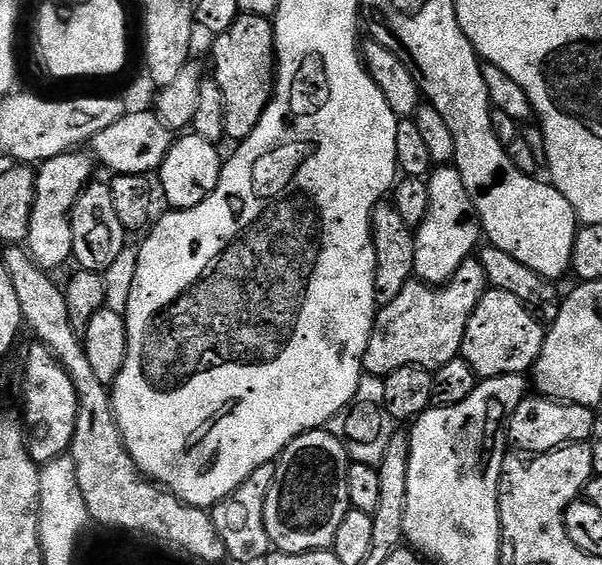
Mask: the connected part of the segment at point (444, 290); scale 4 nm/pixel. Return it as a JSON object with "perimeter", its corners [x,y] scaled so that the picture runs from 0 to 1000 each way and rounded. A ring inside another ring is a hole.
{"perimeter":[[[792,457],[774,460],[743,503],[723,506],[704,503],[693,492],[679,496],[671,506],[671,513],[664,513],[664,520],[658,520],[658,527],[651,527],[651,535],[636,538],[626,547],[621,582],[601,635],[606,664],[640,669],[645,662],[651,662],[651,655],[664,655],[664,648],[698,648],[726,655],[741,642],[762,635],[777,563],[784,563],[784,549],[791,549],[797,527],[804,527],[809,513],[804,471],[797,471]]]}

